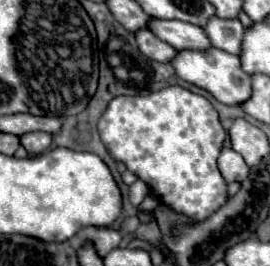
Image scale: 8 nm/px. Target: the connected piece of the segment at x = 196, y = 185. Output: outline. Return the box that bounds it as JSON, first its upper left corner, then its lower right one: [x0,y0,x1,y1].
[99,85,227,219]

